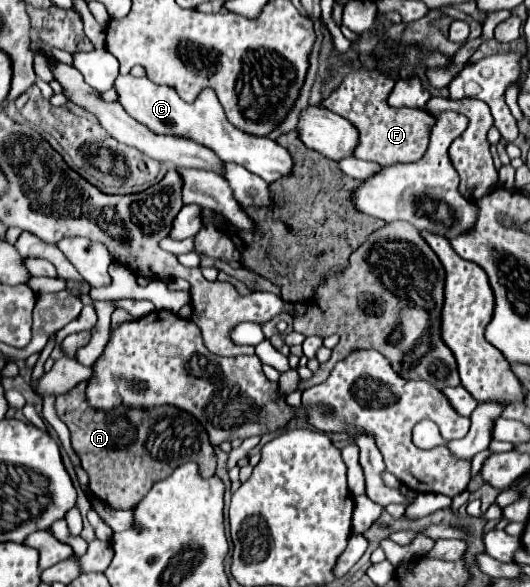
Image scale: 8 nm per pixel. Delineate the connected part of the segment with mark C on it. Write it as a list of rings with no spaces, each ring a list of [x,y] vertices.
[[[130,74],[118,76],[114,82],[114,90],[116,90],[118,102],[124,106],[124,110],[156,134],[180,136],[180,138],[198,142],[198,144],[210,148],[220,160],[236,162],[240,166],[244,166],[248,172],[264,178],[266,182],[274,182],[292,170],[292,156],[286,152],[286,148],[276,144],[272,138],[254,136],[254,134],[242,132],[234,124],[230,124],[228,118],[224,118],[224,110],[222,110],[218,98],[210,90],[202,92],[202,96],[198,96],[196,102],[188,104],[176,94],[174,88],[158,86],[152,80],[148,80],[146,76],[134,78]]]

